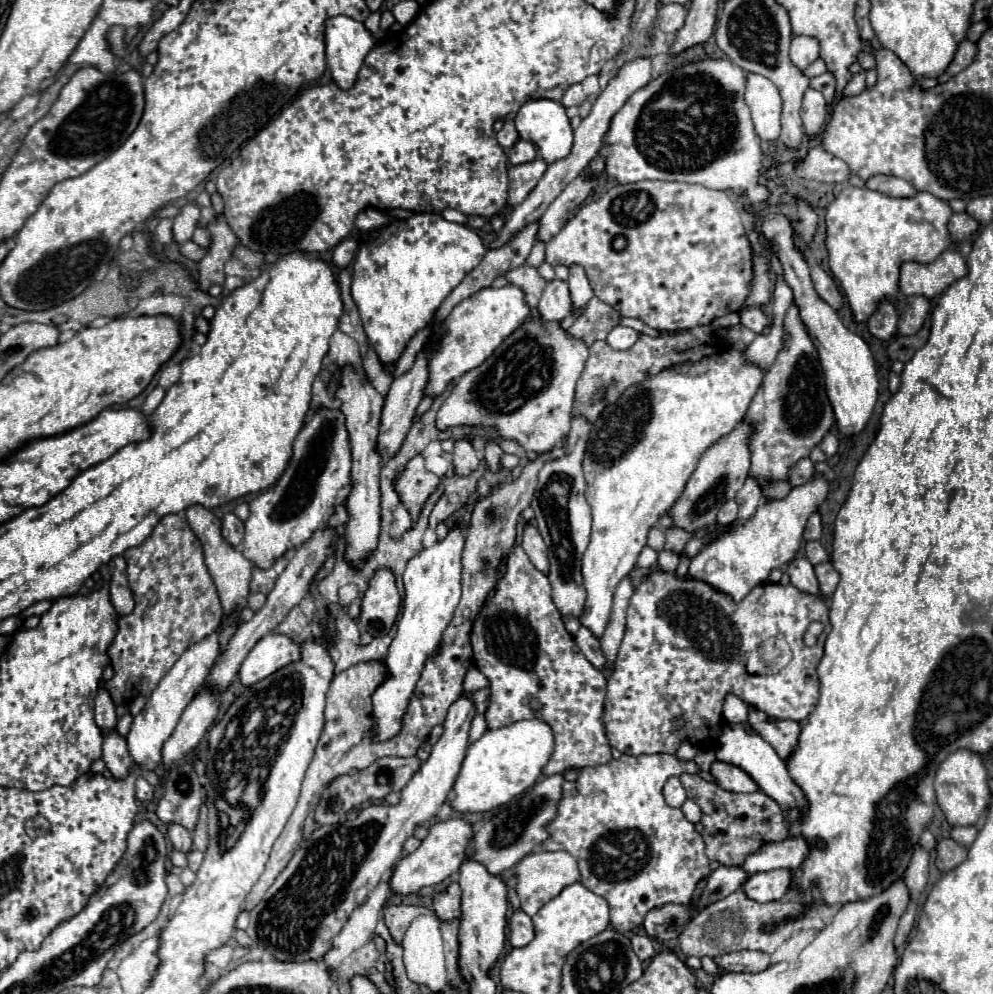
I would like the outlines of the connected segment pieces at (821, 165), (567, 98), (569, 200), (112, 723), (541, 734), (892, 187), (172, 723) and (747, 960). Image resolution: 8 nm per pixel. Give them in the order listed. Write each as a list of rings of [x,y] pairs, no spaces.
[[[811,148],[807,158],[797,166],[797,174],[801,178],[835,184],[849,180],[849,166],[823,148]]]
[[[573,84],[573,86],[569,86],[569,88],[567,88],[567,92],[563,94],[561,104],[563,104],[565,108],[569,108],[569,106],[579,106],[585,98],[587,98],[587,96],[585,96],[585,92],[583,92],[581,84]]]
[[[579,176],[573,180],[547,208],[547,212],[539,220],[539,230],[537,230],[537,240],[549,242],[553,236],[559,234],[559,230],[565,226],[565,222],[575,214],[577,206],[583,204],[583,200],[593,192],[597,180],[595,178],[585,178]]]
[[[99,688],[99,694],[95,698],[95,722],[103,734],[107,734],[109,730],[115,730],[115,726],[117,726],[115,704],[105,688]]]
[[[539,718],[519,720],[497,730],[487,730],[467,748],[467,756],[453,786],[457,794],[453,808],[457,812],[487,812],[507,804],[515,796],[521,796],[541,778],[541,770],[549,762],[553,746],[551,726]]]
[[[873,176],[867,180],[867,188],[895,198],[911,198],[913,194],[917,194],[917,190],[909,182],[895,176]]]
[[[215,632],[215,634],[207,636],[205,640],[201,640],[199,644],[193,644],[175,662],[175,666],[169,670],[169,674],[157,684],[157,688],[153,690],[153,694],[147,700],[145,708],[133,718],[131,732],[127,734],[127,746],[129,746],[129,754],[133,758],[133,762],[141,770],[155,770],[157,764],[161,762],[161,746],[163,746],[163,742],[173,734],[183,710],[193,700],[197,688],[205,682],[205,678],[209,674],[209,668],[215,664],[215,658],[219,656],[217,638],[219,638],[219,634]]]
[[[739,950],[715,958],[715,962],[727,972],[763,972],[771,966],[771,956],[765,952]]]

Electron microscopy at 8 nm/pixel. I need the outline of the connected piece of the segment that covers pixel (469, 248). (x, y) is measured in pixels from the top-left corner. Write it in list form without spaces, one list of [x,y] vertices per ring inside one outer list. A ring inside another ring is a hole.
[[[415,214],[407,220],[391,220],[387,226],[369,234],[352,265],[351,296],[359,308],[365,334],[383,364],[395,364],[401,358],[409,340],[427,328],[447,294],[483,260],[485,252],[481,238],[473,230],[447,222],[439,214]]]

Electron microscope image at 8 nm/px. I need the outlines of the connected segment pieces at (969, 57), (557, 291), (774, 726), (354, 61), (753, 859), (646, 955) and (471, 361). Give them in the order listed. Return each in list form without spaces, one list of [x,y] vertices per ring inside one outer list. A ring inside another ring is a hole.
[[[969,40],[961,42],[961,46],[959,46],[959,50],[957,50],[957,54],[955,54],[953,62],[951,62],[951,66],[949,66],[949,68],[947,68],[947,72],[939,78],[939,82],[947,82],[949,78],[953,78],[953,76],[955,76],[955,74],[959,74],[961,70],[965,70],[965,68],[973,62],[975,54],[977,54],[977,46],[975,46],[973,42],[969,42]]]
[[[553,280],[547,284],[541,300],[539,300],[539,316],[545,322],[561,322],[565,316],[569,316],[571,310],[571,296],[569,286],[563,280]]]
[[[749,706],[749,724],[761,738],[765,738],[775,748],[779,758],[785,760],[795,750],[797,738],[801,732],[799,722],[795,722],[795,720],[773,720],[765,712]]]
[[[331,16],[325,20],[325,56],[327,56],[327,66],[331,70],[331,76],[335,84],[343,90],[351,88],[353,82],[357,80],[357,70],[361,68],[365,54],[375,46],[375,38],[371,32],[365,30],[363,22],[357,22],[349,16]]]
[[[787,838],[783,842],[773,842],[761,846],[761,850],[749,854],[743,862],[743,870],[747,874],[755,872],[769,872],[775,868],[795,870],[809,854],[809,844],[803,838]]]
[[[635,934],[635,936],[631,936],[631,942],[633,942],[633,952],[639,956],[639,960],[647,962],[647,960],[653,958],[655,950],[653,950],[653,942],[651,942],[649,936]]]
[[[507,284],[503,288],[483,288],[475,296],[469,296],[459,306],[455,306],[443,324],[441,342],[433,346],[429,354],[429,384],[425,388],[425,394],[439,396],[449,382],[481,366],[495,352],[495,348],[513,330],[517,330],[525,318],[529,318],[529,314],[531,308],[525,302],[523,290],[513,284]]]

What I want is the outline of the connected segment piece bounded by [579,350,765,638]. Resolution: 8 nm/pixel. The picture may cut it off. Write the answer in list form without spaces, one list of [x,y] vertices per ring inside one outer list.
[[[725,350],[721,354],[707,356],[699,362],[687,362],[671,366],[657,376],[649,376],[645,382],[629,386],[617,402],[609,404],[591,428],[587,452],[583,460],[587,490],[585,498],[593,514],[593,530],[587,552],[583,554],[583,586],[587,590],[585,610],[579,618],[581,626],[589,628],[593,636],[601,638],[605,632],[613,590],[625,578],[639,552],[647,542],[647,532],[657,520],[671,510],[681,496],[687,480],[691,478],[701,454],[711,448],[719,438],[727,436],[745,416],[747,406],[761,386],[765,372],[745,358],[743,350]]]

